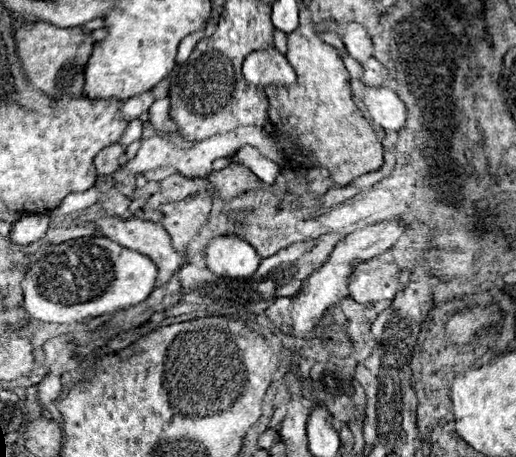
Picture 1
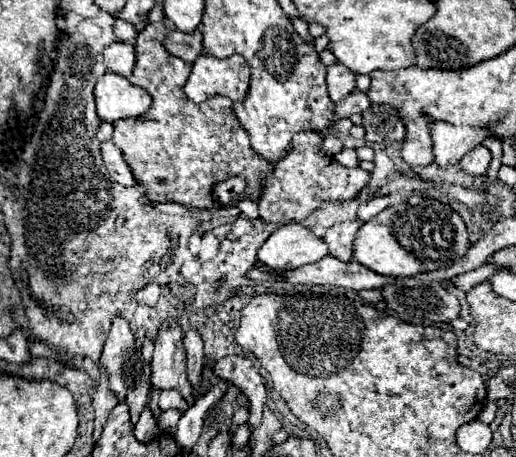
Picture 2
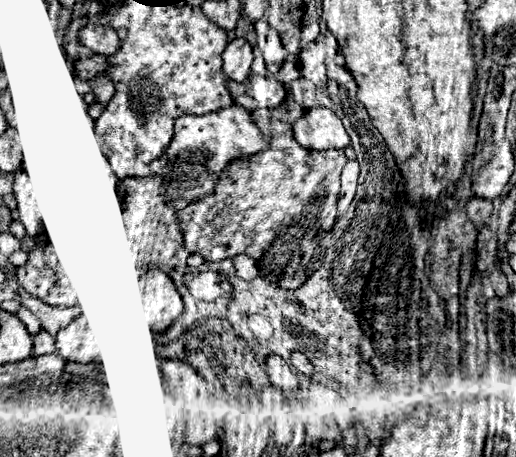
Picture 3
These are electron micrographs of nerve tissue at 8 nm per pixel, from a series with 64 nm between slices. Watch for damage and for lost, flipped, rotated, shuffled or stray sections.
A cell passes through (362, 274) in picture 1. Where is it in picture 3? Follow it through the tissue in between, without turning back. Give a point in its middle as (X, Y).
(300, 363)

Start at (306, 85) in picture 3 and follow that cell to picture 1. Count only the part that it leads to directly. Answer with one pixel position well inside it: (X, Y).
(375, 73)

